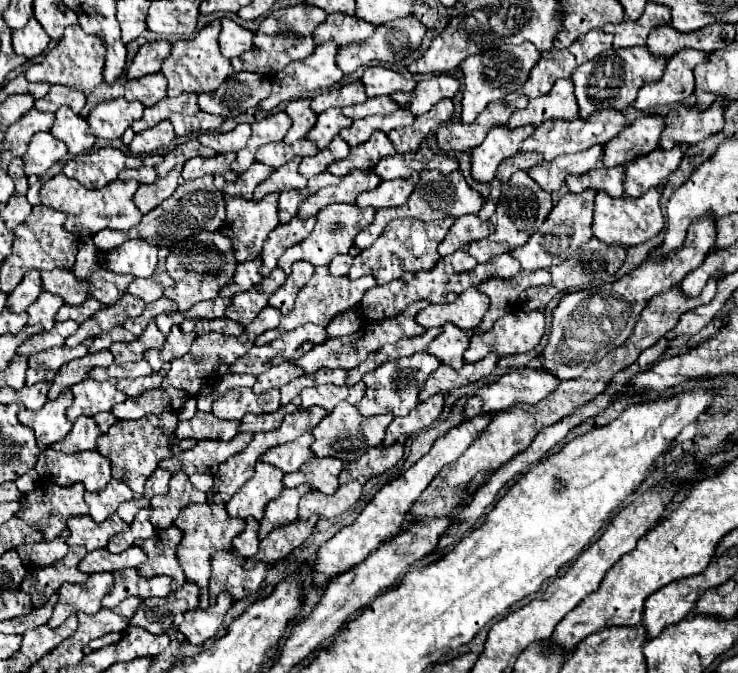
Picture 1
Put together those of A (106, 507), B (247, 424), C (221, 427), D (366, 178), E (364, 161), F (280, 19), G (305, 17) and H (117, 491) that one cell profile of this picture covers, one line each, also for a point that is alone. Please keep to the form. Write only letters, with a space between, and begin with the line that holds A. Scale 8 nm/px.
A H
B
C
D
E
F G

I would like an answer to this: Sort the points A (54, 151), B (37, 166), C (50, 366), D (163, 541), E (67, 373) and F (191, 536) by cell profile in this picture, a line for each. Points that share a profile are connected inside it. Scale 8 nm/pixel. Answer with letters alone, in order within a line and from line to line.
A B
C
D
E
F

